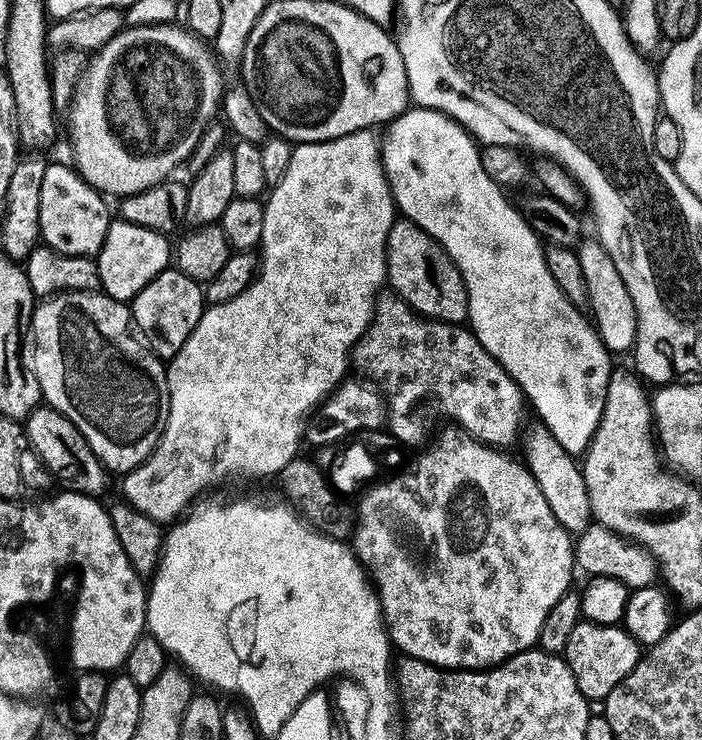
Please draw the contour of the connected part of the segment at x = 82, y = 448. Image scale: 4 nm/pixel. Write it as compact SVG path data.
M37 406L23 421L22 432L26 437L27 447L35 453L35 458L46 469L49 477L57 476L64 483L61 485L69 492L103 497L103 492L108 488L110 473L103 462L96 457L94 450L90 450L90 442L82 438L78 426L74 426L70 418L66 418L53 408Z

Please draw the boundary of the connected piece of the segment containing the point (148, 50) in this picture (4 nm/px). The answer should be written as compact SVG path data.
M173 22L162 25L125 27L117 36L110 38L110 42L106 42L106 46L102 46L98 51L87 57L80 74L80 81L76 84L76 93L66 112L66 115L68 115L68 132L72 135L72 157L70 157L70 160L86 183L92 188L98 189L101 194L123 198L162 183L175 173L172 171L179 164L185 163L187 165L191 161L192 153L200 145L202 134L207 131L210 123L217 119L226 91L226 83L224 84L223 78L220 77L221 65L218 63L217 57L211 51L208 53L204 48L207 48L205 41L198 36L193 36L187 27Z

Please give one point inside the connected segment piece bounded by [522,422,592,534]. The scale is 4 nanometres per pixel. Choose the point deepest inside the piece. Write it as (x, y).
(559, 475)

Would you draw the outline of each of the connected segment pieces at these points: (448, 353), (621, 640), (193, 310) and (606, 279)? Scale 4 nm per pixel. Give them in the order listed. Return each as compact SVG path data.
M384 294L377 299L376 315L372 317L372 324L364 331L363 338L361 338L361 340L357 342L355 348L353 348L350 360L354 365L355 371L356 368L360 371L357 373L363 374L371 383L382 389L386 397L387 431L395 435L401 445L405 446L405 444L420 443L420 445L423 445L425 441L429 439L428 427L431 426L432 420L438 419L439 416L445 416L448 422L451 422L455 427L459 428L461 432L466 432L476 440L481 440L484 444L490 444L493 448L501 450L507 449L509 447L507 444L512 444L515 440L517 443L518 437L525 427L524 408L526 412L526 397L524 393L521 392L510 373L500 365L500 361L494 359L494 357L487 352L482 346L482 342L478 342L476 335L467 327L458 324L446 324L443 320L430 320L426 316L421 316L420 313L412 311L411 306L395 294Z
M581 619L578 626L570 634L570 642L566 642L562 653L570 666L570 674L574 674L574 682L578 682L578 690L590 702L602 702L634 670L640 661L642 646L623 626L615 624L591 624Z
M169 266L131 300L132 318L136 321L136 327L157 356L171 358L178 354L178 350L182 350L186 338L190 338L194 326L198 326L204 313L204 291L197 280L186 278L186 274L182 274L179 268Z
M585 239L577 249L577 256L585 275L588 294L588 306L592 308L594 326L600 340L607 346L609 353L631 351L636 342L637 334L637 308L634 306L633 296L628 292L622 276L597 239Z

